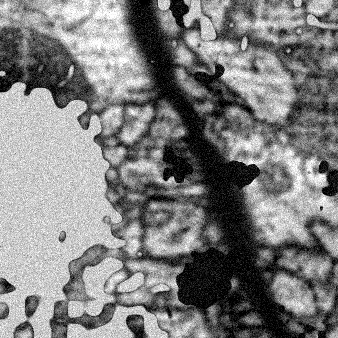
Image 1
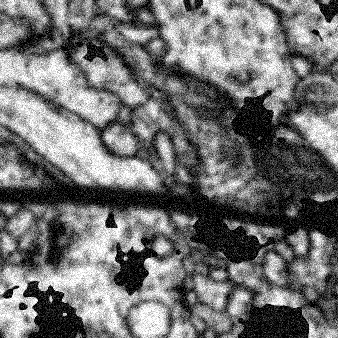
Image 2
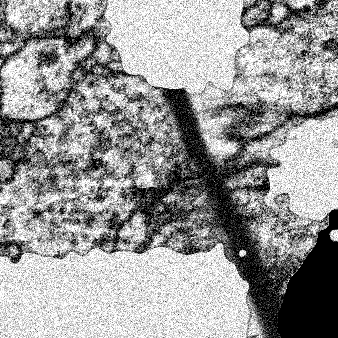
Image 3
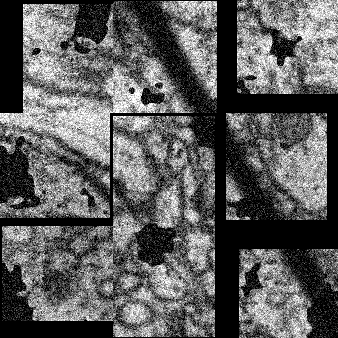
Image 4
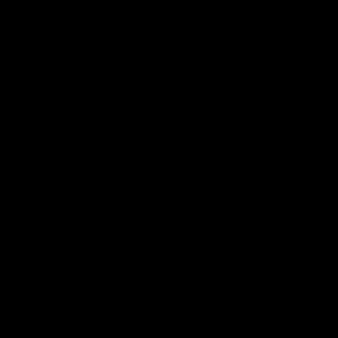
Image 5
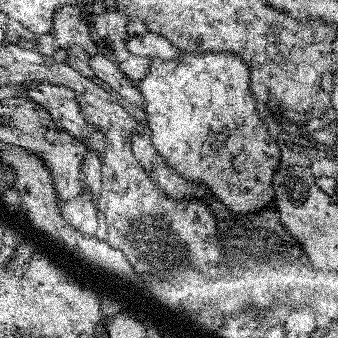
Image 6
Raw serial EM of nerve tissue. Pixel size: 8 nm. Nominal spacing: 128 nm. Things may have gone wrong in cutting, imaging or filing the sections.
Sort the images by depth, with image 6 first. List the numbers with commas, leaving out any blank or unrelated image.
6, 2, 4, 3, 1

